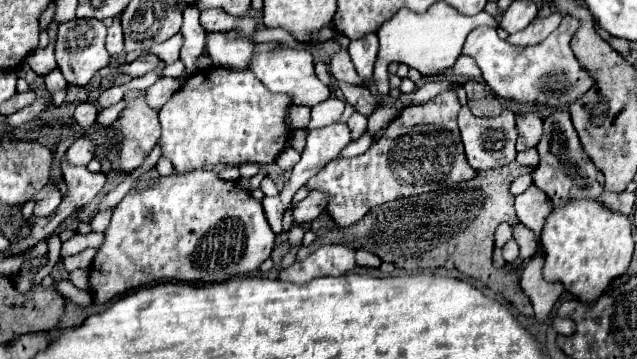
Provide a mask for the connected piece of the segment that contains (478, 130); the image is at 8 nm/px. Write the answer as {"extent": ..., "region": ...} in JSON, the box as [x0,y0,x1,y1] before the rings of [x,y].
{"extent":[458,104,518,170],"region":[[[464,104],[458,112],[458,126],[464,142],[466,160],[474,170],[488,170],[506,166],[516,158],[517,151],[514,148],[518,137],[518,130],[514,124],[514,114],[510,110],[502,110],[502,114],[494,118],[476,118],[470,108]]]}

